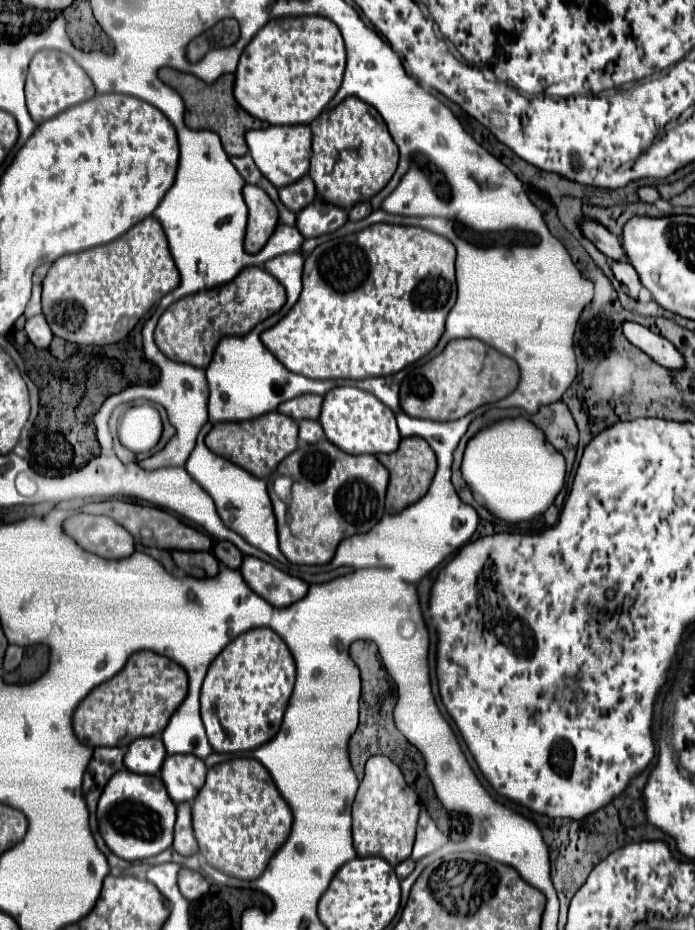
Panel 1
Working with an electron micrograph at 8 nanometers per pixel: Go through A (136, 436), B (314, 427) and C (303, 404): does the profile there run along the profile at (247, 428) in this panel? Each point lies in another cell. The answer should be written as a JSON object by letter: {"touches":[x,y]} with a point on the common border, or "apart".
{"A":"apart","B":{"touches":[298,432]},"C":{"touches":[287,415]}}

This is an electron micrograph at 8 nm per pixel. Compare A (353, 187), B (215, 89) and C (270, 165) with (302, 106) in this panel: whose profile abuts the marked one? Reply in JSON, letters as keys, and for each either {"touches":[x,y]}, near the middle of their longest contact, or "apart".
{"A":{"touches":[318,114]},"B":{"touches":[241,105]},"C":{"touches":[286,124]}}

